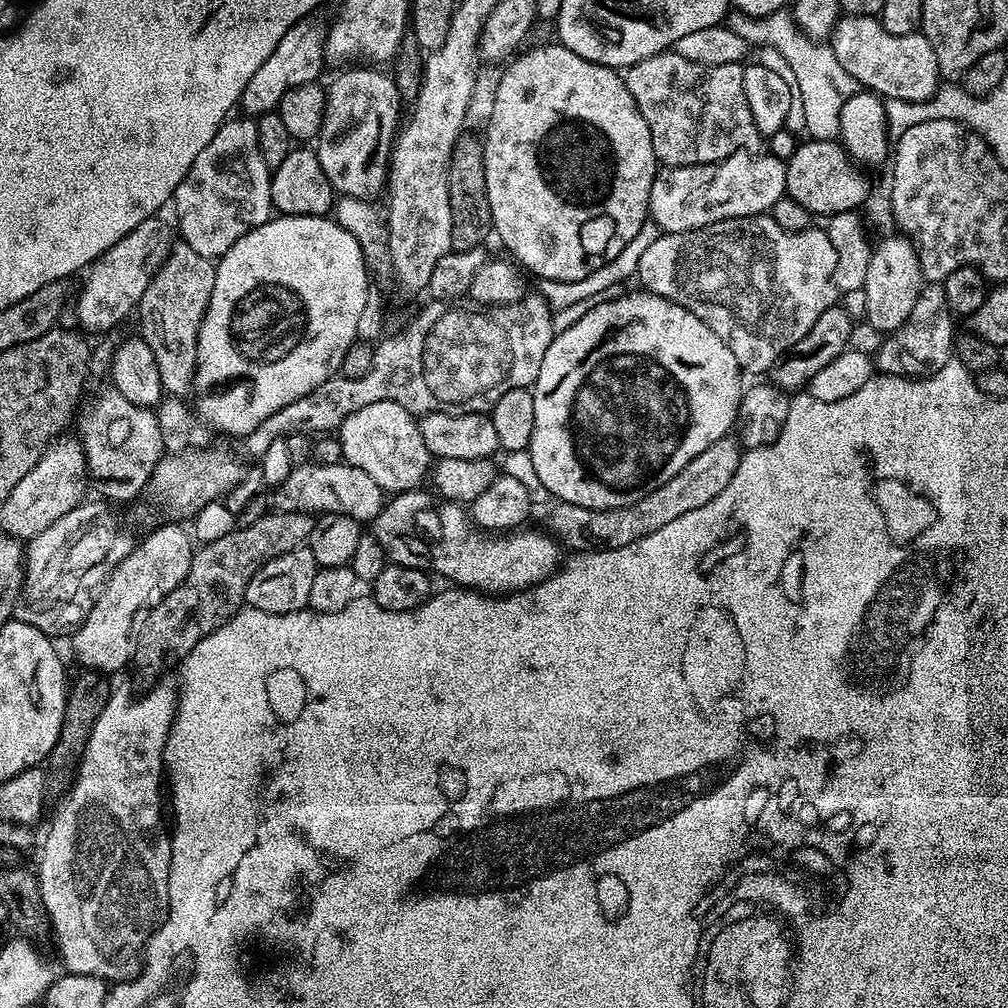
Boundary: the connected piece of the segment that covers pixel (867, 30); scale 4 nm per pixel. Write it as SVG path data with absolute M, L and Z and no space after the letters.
M841 15L832 29L830 47L832 53L838 58L842 70L846 70L846 74L853 76L861 89L871 90L885 101L905 100L921 104L923 100L929 100L931 96L936 95L937 87L942 80L938 58L934 58L934 50L924 35L919 31L905 36L890 34L880 25L876 16Z

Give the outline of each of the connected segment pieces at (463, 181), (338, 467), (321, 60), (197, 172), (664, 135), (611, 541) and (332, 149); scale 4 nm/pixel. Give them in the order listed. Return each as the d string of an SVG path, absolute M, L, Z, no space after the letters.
M468 134L456 141L450 158L450 218L452 219L452 251L473 250L493 235L490 198L486 194L486 170L484 169L484 146L478 139L471 140Z
M307 464L295 465L281 484L275 485L273 496L270 496L281 512L306 512L309 514L332 513L348 515L359 522L370 522L384 508L386 493L366 470L358 470L352 464Z
M320 14L304 16L286 34L282 34L282 42L274 46L274 54L258 66L257 73L247 83L246 90L241 96L241 109L245 109L247 115L257 116L263 112L271 112L279 109L280 100L291 88L297 88L303 84L319 81L320 71L326 65L324 55L324 43L328 41L330 24L323 20Z
M243 119L224 121L209 146L196 156L172 199L183 243L211 260L224 256L238 238L271 219L274 210L272 172L259 148L256 121Z
M669 50L654 54L623 73L642 118L646 118L646 126L650 126L654 154L661 165L685 168L695 164L718 164L732 155L737 146L747 145L744 143L748 140L747 132L750 132L753 123L743 94L743 72L740 64L707 68L698 62L690 62L690 58L682 58L675 50Z
M729 434L718 438L711 446L706 446L698 458L686 462L670 482L662 482L658 490L650 490L638 502L630 502L626 506L617 508L587 508L586 506L574 506L563 502L557 503L552 512L552 524L555 535L561 545L568 544L577 553L600 552L603 548L625 548L630 542L640 543L646 534L655 536L658 530L666 526L666 522L680 520L682 514L696 512L698 506L711 504L714 498L730 486L730 478L738 470L742 459L742 448L735 435Z
M364 67L368 68L352 68L349 72L340 72L333 78L332 85L327 85L324 97L326 119L315 137L314 151L322 162L322 170L326 178L340 196L375 201L376 195L379 192L381 195L388 183L388 162L394 141L398 136L398 125L402 120L402 112L400 116L402 92L397 87L396 80L391 75L387 76L386 73L379 72L376 69L379 67Z

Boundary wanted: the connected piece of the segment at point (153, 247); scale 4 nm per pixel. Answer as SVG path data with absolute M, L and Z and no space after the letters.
M161 218L143 220L136 224L126 238L114 242L110 250L97 257L87 269L88 277L84 280L84 289L80 292L80 301L76 304L76 316L80 319L81 329L89 328L92 332L108 332L115 324L120 324L128 315L133 315L139 305L146 286L154 274L164 265L172 252L174 228Z

